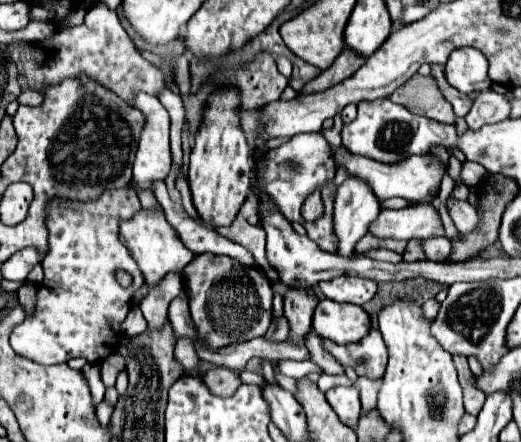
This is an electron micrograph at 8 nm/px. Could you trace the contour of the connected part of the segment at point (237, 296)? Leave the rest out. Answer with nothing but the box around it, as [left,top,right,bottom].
[186,254,272,348]

